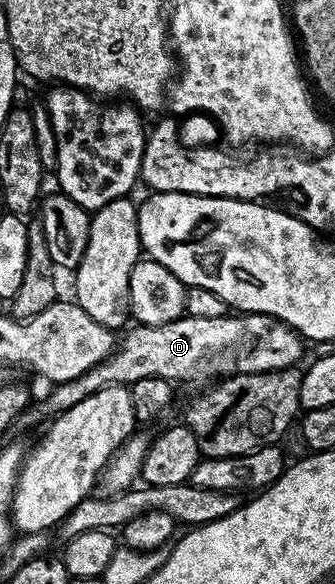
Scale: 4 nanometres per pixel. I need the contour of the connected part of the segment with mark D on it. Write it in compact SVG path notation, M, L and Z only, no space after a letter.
M185 314L174 322L166 322L166 326L141 324L129 327L124 334L124 341L121 344L119 341L118 347L108 359L70 382L55 385L48 400L42 401L37 408L32 406L25 410L20 415L19 427L32 428L39 420L47 421L61 416L66 410L78 406L82 398L103 388L130 386L142 378L166 378L179 382L211 360L214 367L232 367L237 373L273 372L279 368L299 365L300 355L304 352L299 332L281 320L275 320L273 316L255 314L229 314L213 320Z

